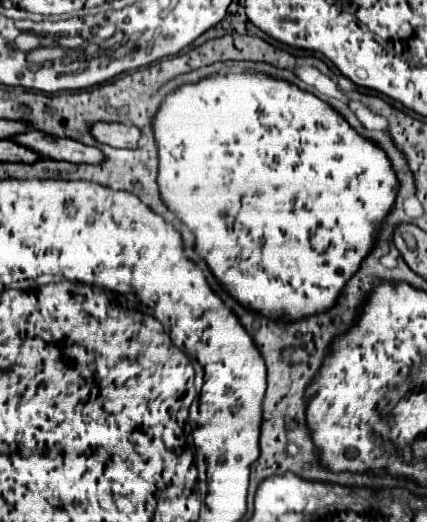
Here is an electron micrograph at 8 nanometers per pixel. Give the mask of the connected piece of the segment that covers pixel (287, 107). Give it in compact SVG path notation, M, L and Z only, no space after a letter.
M239 72L239 74L213 74L201 78L197 84L181 84L177 90L169 92L151 120L157 156L159 156L159 174L157 184L161 192L161 200L167 208L193 232L195 236L195 252L207 262L215 280L229 292L229 296L273 322L297 322L337 306L339 294L345 284L353 278L353 274L361 268L361 262L371 254L377 244L377 234L381 224L391 214L399 180L393 170L393 164L387 152L375 142L355 132L355 128L327 102L319 100L315 94L297 88L287 80L273 78L265 72Z

